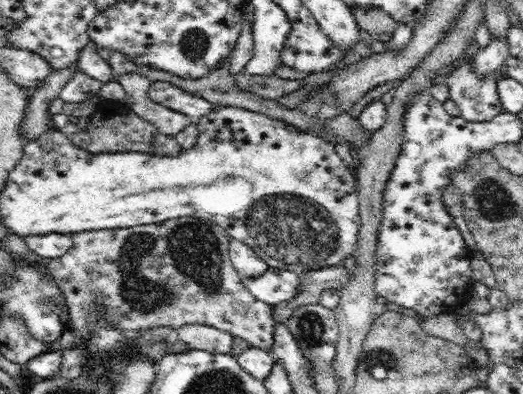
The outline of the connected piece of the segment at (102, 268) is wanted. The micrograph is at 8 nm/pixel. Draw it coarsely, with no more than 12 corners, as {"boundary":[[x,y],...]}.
{"boundary":[[184,216],[71,234],[47,262],[89,351],[201,324],[270,351],[231,235]]}

